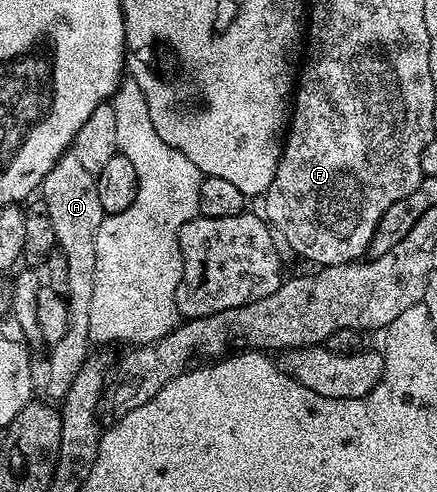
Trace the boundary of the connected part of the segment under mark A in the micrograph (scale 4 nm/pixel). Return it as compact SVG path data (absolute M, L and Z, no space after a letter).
M71 153L62 155L60 161L48 171L47 177L41 182L39 195L47 205L51 225L55 225L57 247L66 257L68 270L69 320L63 337L48 348L49 376L45 379L45 391L50 395L48 398L60 401L65 398L71 381L75 381L79 369L91 354L89 318L95 281L95 233L99 233L99 225L105 220L106 213L103 205L99 205L96 178Z

